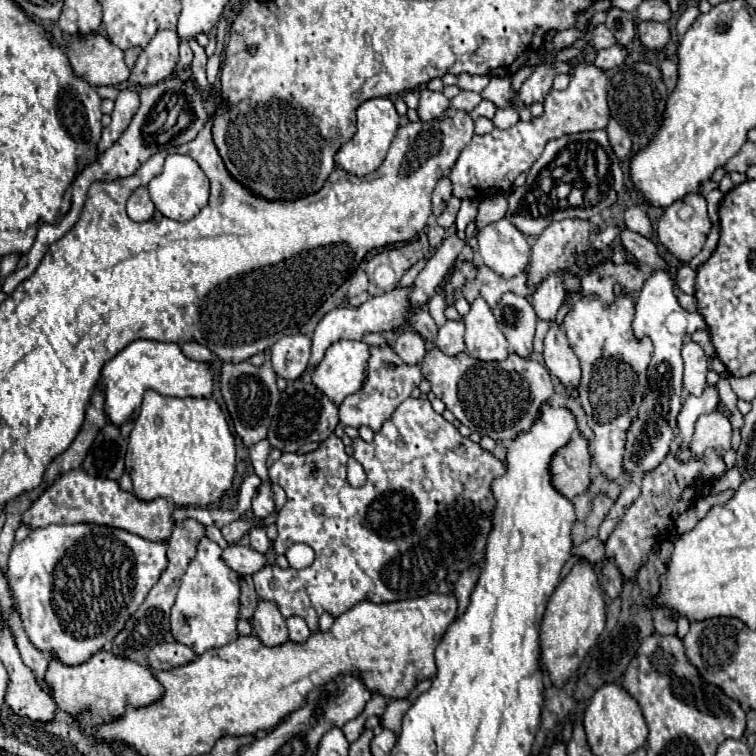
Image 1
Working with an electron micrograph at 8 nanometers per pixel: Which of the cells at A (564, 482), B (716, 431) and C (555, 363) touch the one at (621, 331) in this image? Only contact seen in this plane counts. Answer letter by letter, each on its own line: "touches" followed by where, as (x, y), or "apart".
A: touches (591, 454)
B: apart
C: touches (574, 352)

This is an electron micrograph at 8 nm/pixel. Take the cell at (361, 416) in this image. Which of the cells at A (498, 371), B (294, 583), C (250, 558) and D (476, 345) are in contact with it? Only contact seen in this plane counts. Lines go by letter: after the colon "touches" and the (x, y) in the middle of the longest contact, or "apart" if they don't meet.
A: touches (421, 371)
B: touches (391, 414)
C: apart
D: apart

